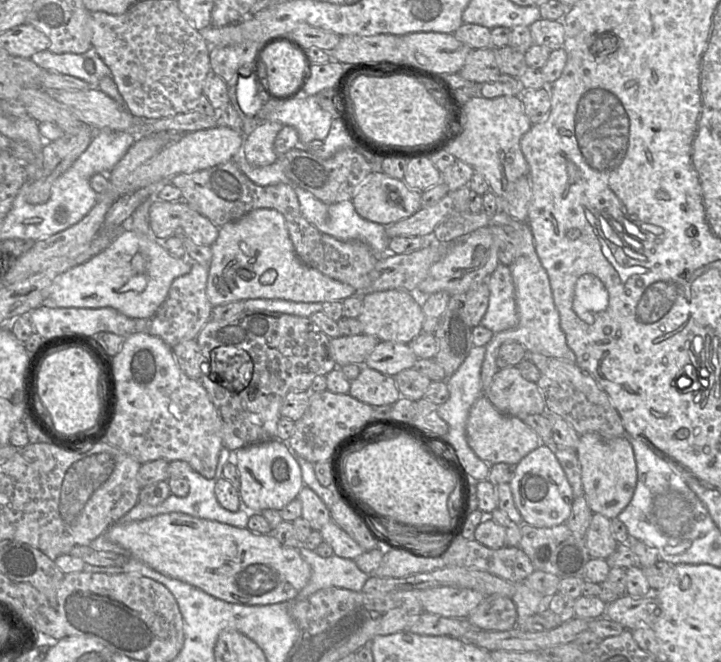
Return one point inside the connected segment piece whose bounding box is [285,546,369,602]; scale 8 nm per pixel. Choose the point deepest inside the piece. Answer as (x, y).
(334, 571)

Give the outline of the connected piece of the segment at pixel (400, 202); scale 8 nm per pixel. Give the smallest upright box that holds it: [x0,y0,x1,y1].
[352,171,421,225]

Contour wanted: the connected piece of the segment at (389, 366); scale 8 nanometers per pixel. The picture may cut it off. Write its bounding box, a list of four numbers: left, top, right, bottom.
[364,341,417,377]

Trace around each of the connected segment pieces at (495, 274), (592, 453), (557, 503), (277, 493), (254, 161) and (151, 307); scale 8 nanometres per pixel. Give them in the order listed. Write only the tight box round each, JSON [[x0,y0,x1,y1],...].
[[481,263,518,333],[576,433,637,518],[509,445,572,528],[233,438,304,513],[242,121,284,166],[42,230,192,319]]

